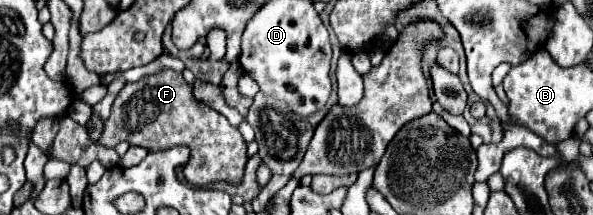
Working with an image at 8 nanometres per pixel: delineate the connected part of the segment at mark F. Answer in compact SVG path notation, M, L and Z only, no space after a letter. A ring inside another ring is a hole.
M162 69L160 73L142 77L136 83L126 83L118 93L98 143L104 147L116 147L120 141L140 145L148 151L188 145L190 159L183 173L192 185L193 179L198 181L198 185L208 185L212 181L238 183L248 161L246 143L240 131L232 127L222 113L214 111L204 101L198 101L192 93L192 85L184 81L182 73L172 69Z

